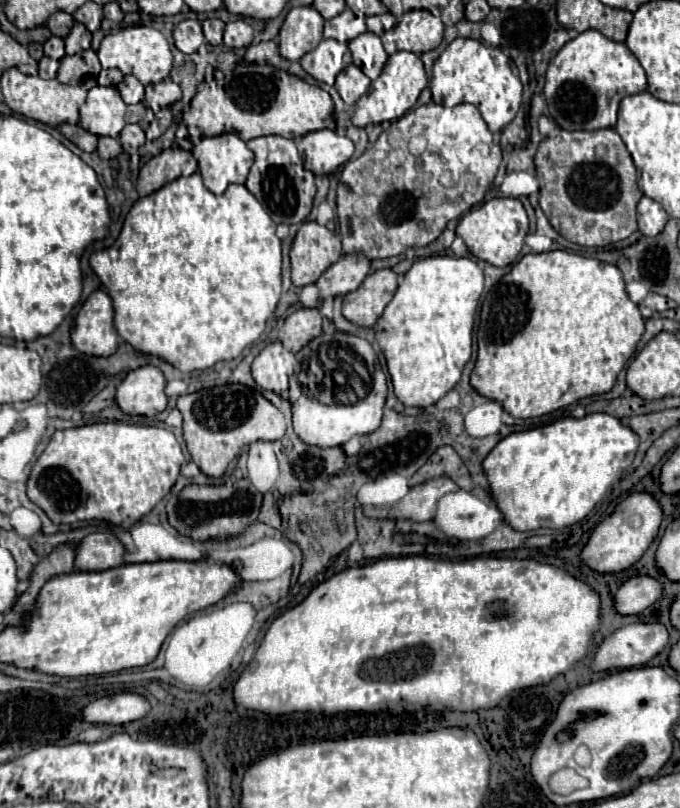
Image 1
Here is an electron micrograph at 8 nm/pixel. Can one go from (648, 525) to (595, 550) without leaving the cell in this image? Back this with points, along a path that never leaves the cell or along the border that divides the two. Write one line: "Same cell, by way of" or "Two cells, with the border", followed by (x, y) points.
Same cell, by way of (647, 526), (625, 537)

